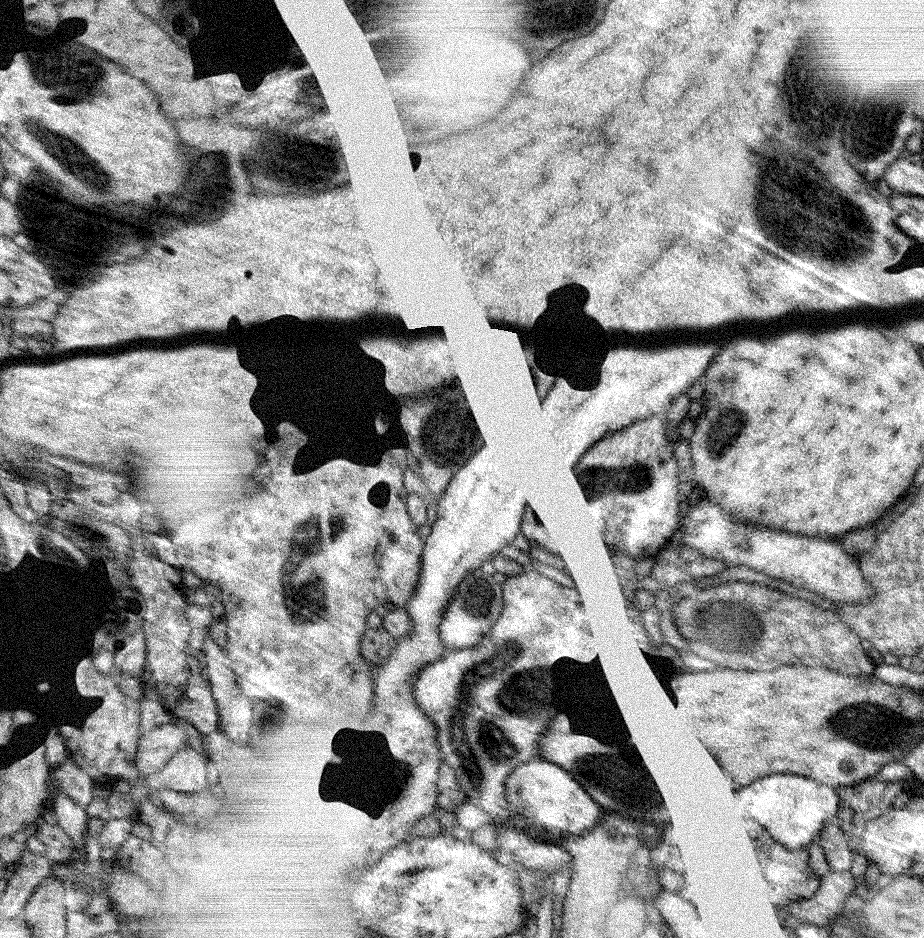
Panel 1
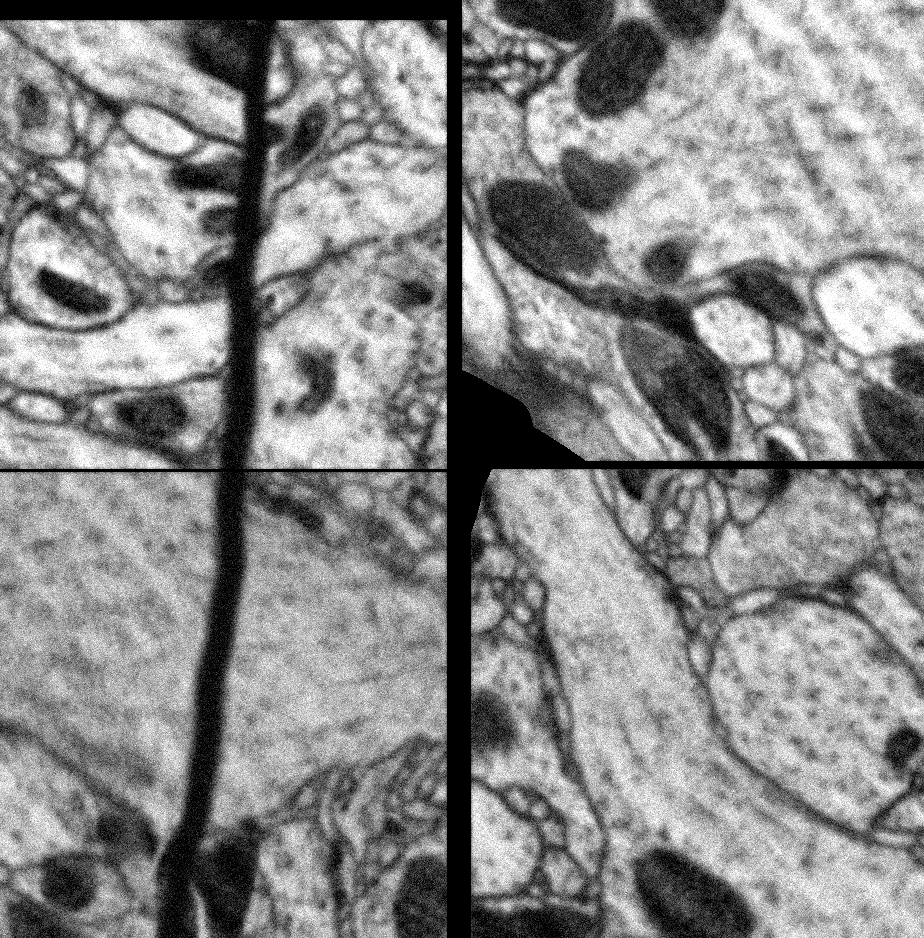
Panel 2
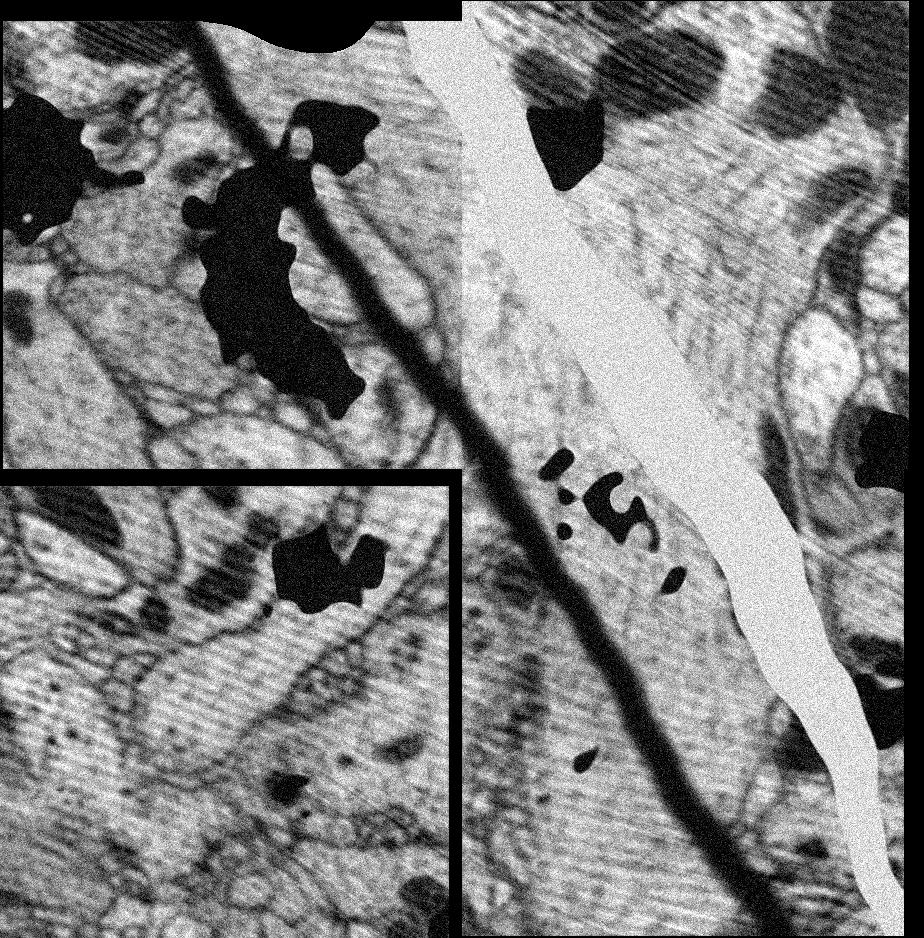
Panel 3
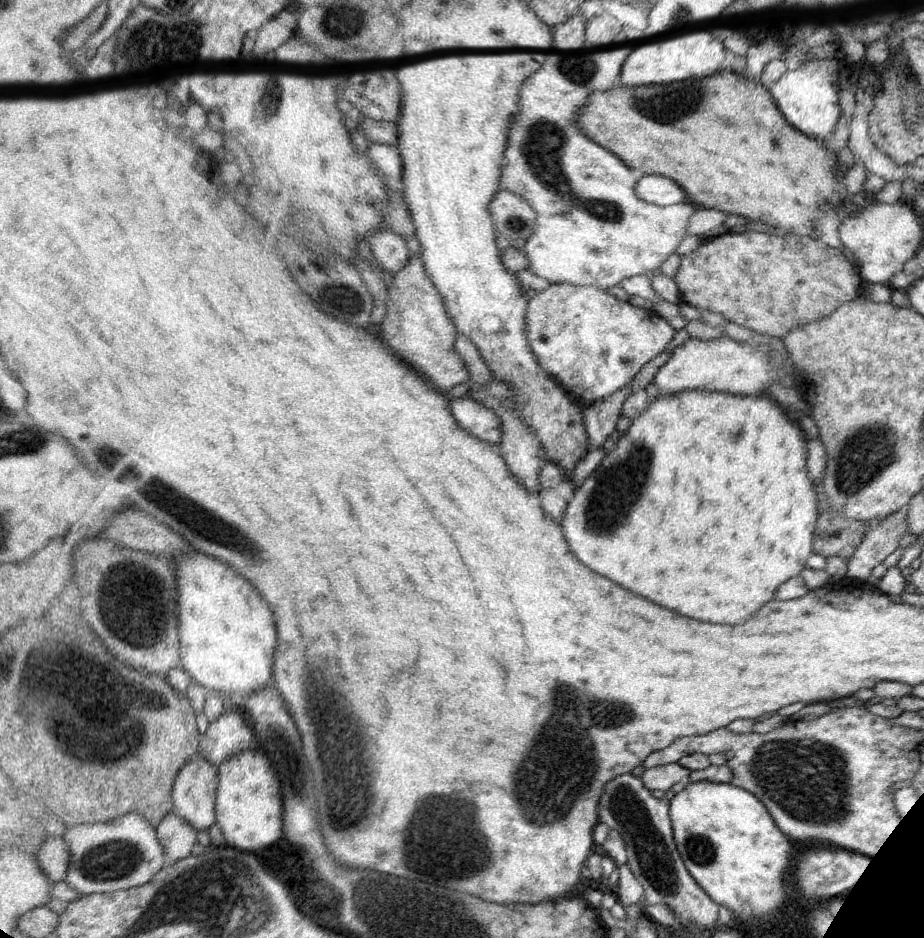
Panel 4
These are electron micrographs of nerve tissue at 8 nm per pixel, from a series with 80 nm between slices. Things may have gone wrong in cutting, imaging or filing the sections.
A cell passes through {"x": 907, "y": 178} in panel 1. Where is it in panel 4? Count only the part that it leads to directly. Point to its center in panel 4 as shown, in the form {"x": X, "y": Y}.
{"x": 663, "y": 777}

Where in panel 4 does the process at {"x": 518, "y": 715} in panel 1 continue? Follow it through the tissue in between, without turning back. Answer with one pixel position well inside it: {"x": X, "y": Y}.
{"x": 597, "y": 231}

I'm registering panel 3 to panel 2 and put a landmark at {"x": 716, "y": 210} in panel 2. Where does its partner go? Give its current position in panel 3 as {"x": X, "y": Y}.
{"x": 788, "y": 211}

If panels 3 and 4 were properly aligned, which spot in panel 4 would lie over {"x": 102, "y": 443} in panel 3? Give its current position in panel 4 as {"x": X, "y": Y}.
{"x": 708, "y": 163}

